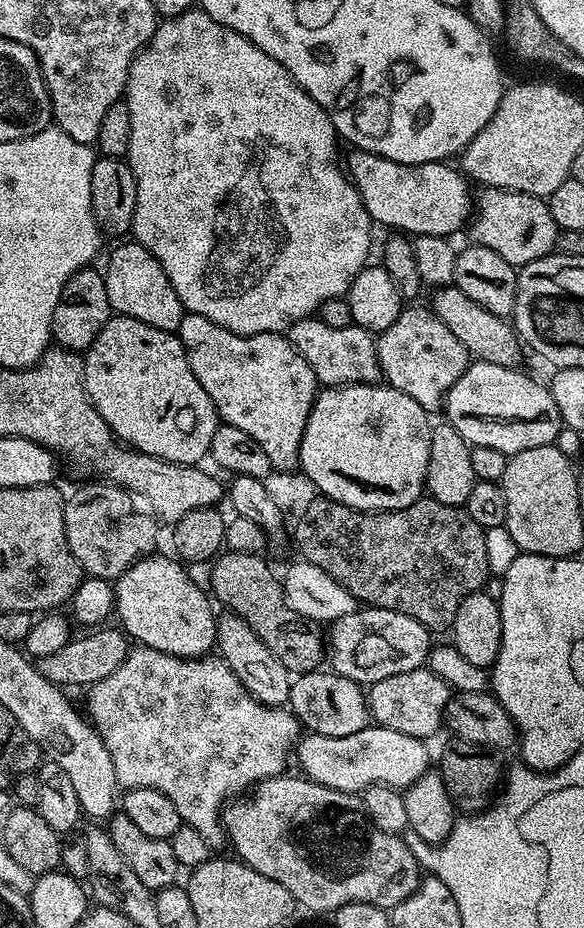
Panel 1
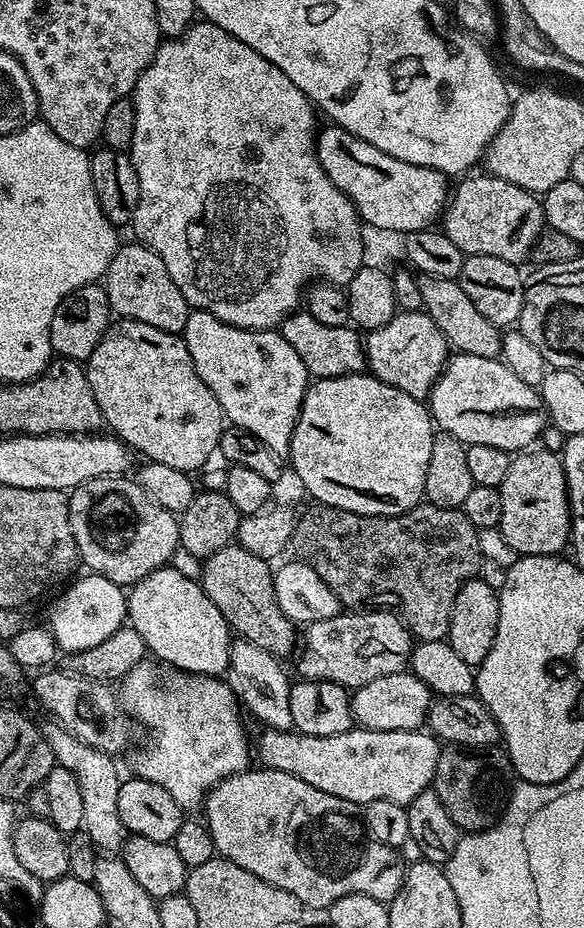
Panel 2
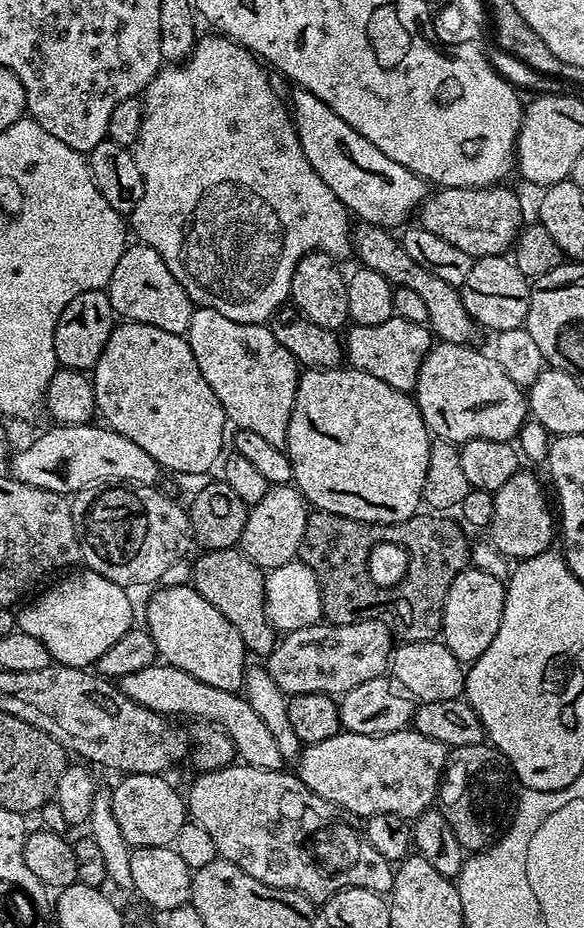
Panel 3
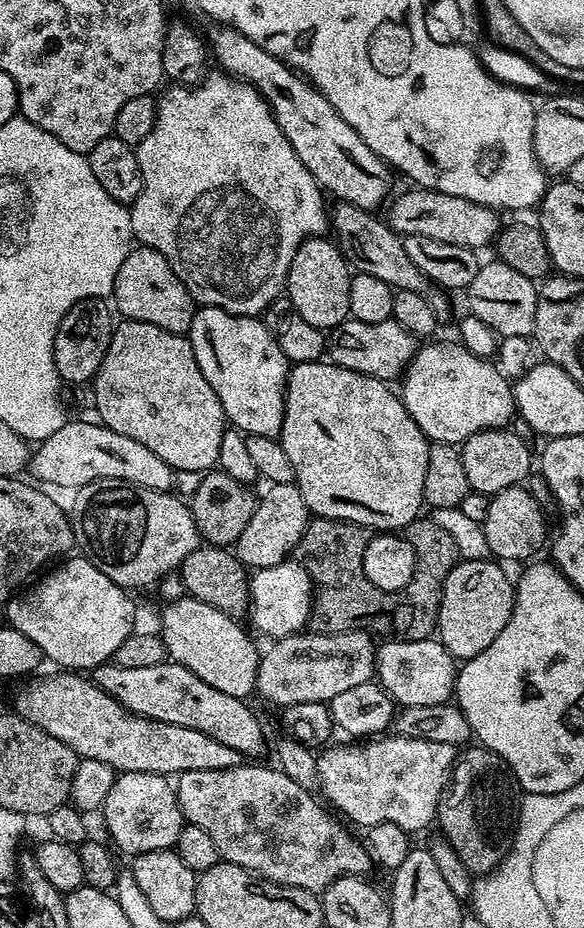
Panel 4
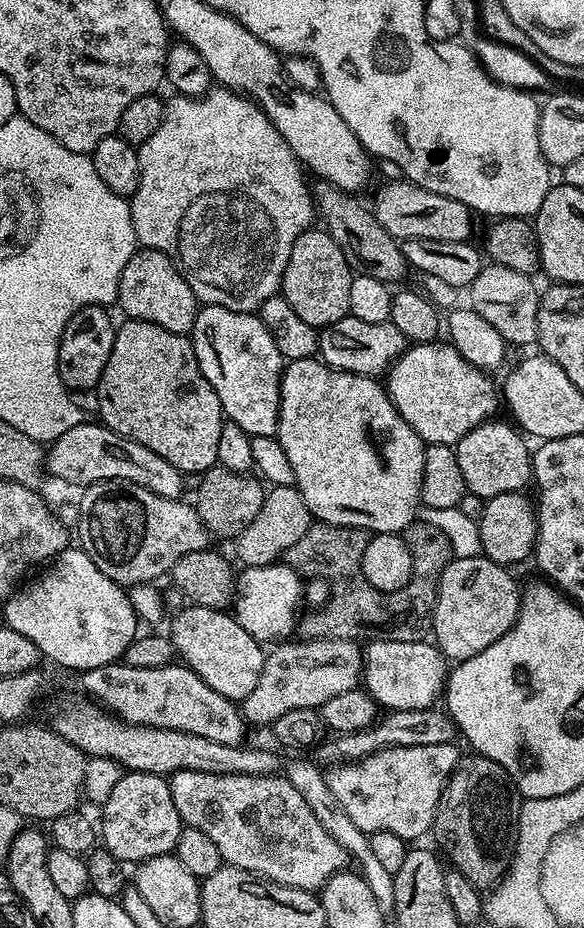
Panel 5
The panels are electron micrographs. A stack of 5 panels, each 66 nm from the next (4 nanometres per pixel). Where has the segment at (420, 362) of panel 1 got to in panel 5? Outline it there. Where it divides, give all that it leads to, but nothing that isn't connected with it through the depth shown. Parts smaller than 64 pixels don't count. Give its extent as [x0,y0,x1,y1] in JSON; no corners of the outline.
[318,314,406,378]

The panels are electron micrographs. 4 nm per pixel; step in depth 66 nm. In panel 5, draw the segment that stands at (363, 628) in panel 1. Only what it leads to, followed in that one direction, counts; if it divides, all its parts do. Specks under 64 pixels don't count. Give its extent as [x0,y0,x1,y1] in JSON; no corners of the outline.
[242,639,364,726]

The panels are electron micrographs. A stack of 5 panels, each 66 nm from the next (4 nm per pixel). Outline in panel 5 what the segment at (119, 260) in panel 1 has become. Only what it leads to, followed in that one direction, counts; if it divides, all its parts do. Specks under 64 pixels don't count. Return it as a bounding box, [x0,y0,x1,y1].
[116,247,198,334]

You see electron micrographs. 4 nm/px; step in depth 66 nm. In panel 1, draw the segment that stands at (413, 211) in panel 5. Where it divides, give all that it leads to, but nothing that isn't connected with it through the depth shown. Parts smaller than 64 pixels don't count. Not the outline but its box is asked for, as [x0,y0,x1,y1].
[470,187,562,266]

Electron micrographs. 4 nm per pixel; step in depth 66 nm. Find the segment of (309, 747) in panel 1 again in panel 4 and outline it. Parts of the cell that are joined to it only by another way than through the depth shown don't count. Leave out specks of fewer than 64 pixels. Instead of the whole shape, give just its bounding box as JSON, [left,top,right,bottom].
[94,662,457,834]

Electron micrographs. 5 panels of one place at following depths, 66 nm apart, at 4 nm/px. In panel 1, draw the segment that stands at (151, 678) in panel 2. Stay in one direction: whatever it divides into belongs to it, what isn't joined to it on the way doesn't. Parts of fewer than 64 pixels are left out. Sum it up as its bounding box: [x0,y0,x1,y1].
[87,646,302,850]

